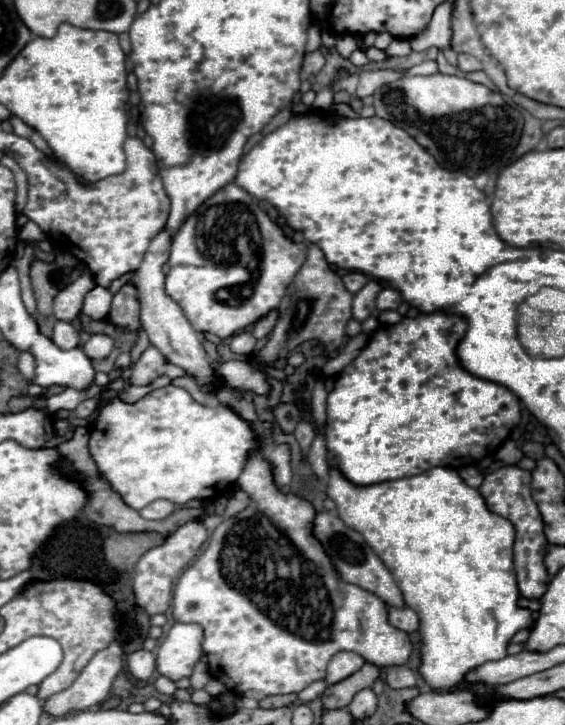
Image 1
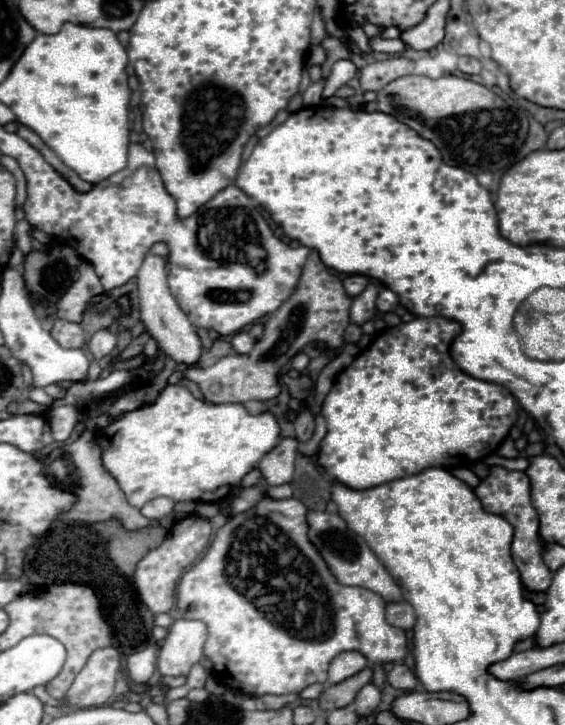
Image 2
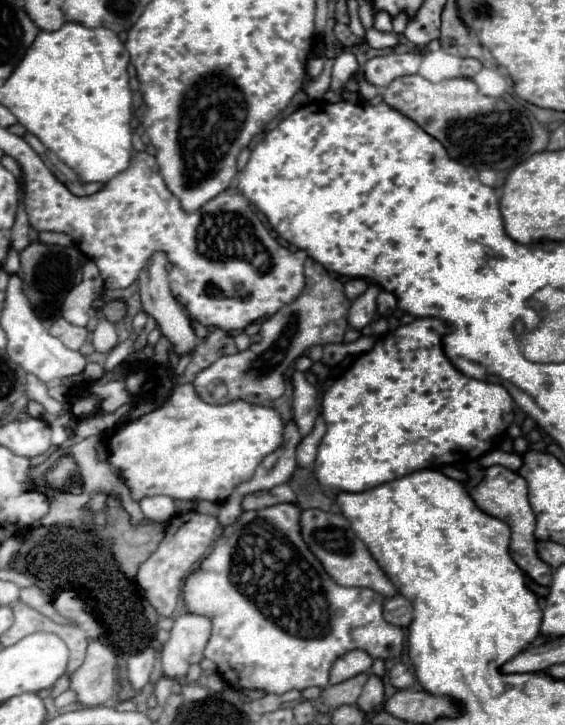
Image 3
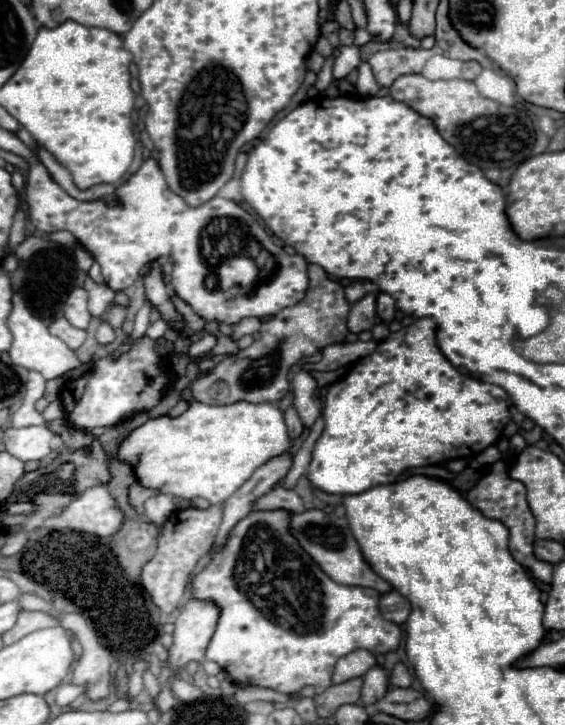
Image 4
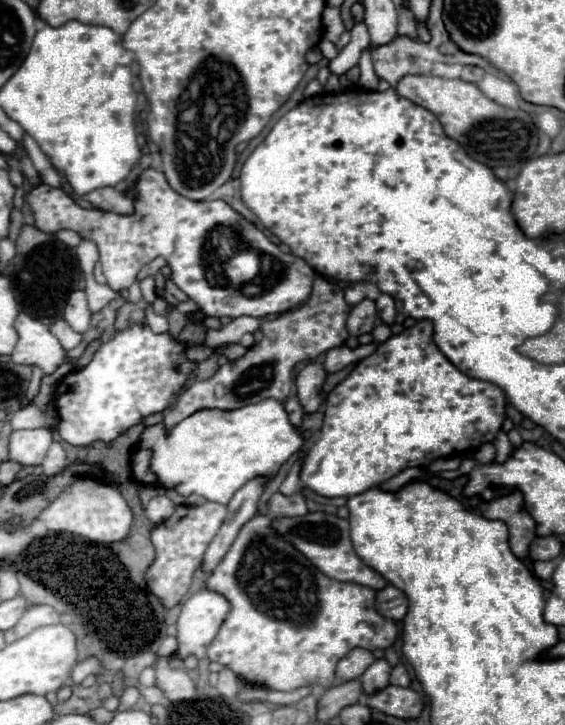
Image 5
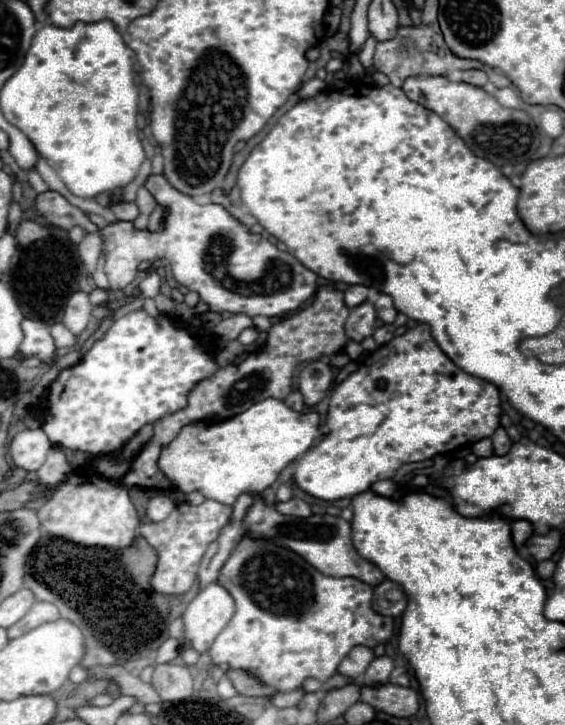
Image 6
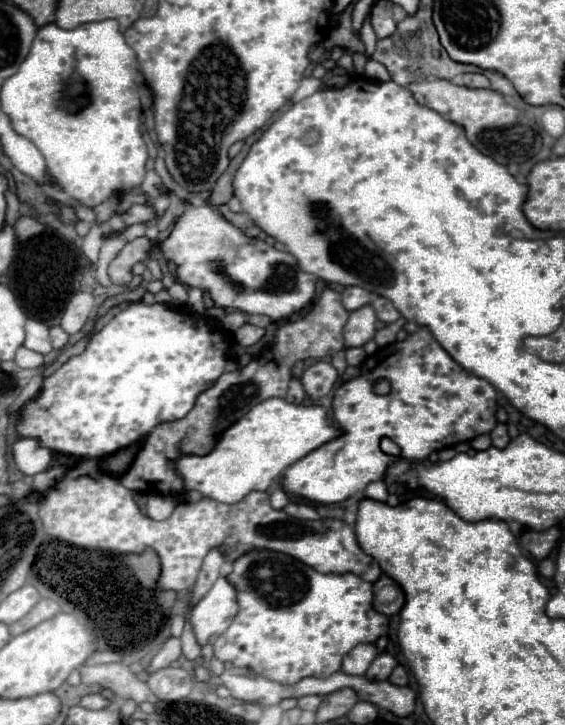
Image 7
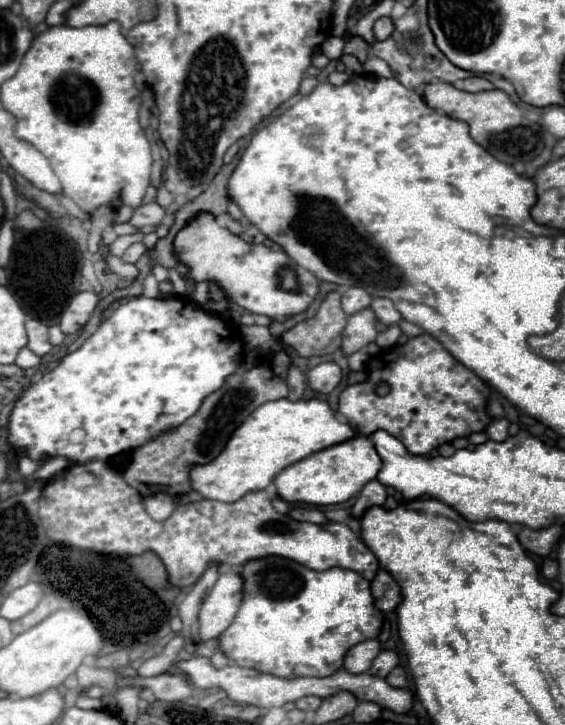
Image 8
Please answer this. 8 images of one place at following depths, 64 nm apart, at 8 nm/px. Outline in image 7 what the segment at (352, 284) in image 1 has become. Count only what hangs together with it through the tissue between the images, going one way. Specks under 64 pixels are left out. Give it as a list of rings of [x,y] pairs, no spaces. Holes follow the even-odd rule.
[[[348,286],[344,292],[342,292],[342,304],[346,306],[348,312],[364,306],[370,302],[370,292],[360,288],[360,286]]]

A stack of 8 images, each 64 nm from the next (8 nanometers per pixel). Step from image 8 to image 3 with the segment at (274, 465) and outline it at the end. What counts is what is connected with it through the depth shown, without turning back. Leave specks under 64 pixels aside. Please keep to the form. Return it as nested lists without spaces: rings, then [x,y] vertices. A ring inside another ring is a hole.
[[[180,384],[170,392],[162,406],[122,424],[116,430],[122,430],[122,440],[116,446],[116,452],[110,452],[108,462],[118,470],[118,476],[128,486],[132,500],[140,502],[144,498],[164,494],[174,500],[224,502],[240,482],[254,476],[262,458],[282,444],[284,426],[280,414],[272,406],[254,406],[242,400],[212,406],[198,398],[192,384]]]

